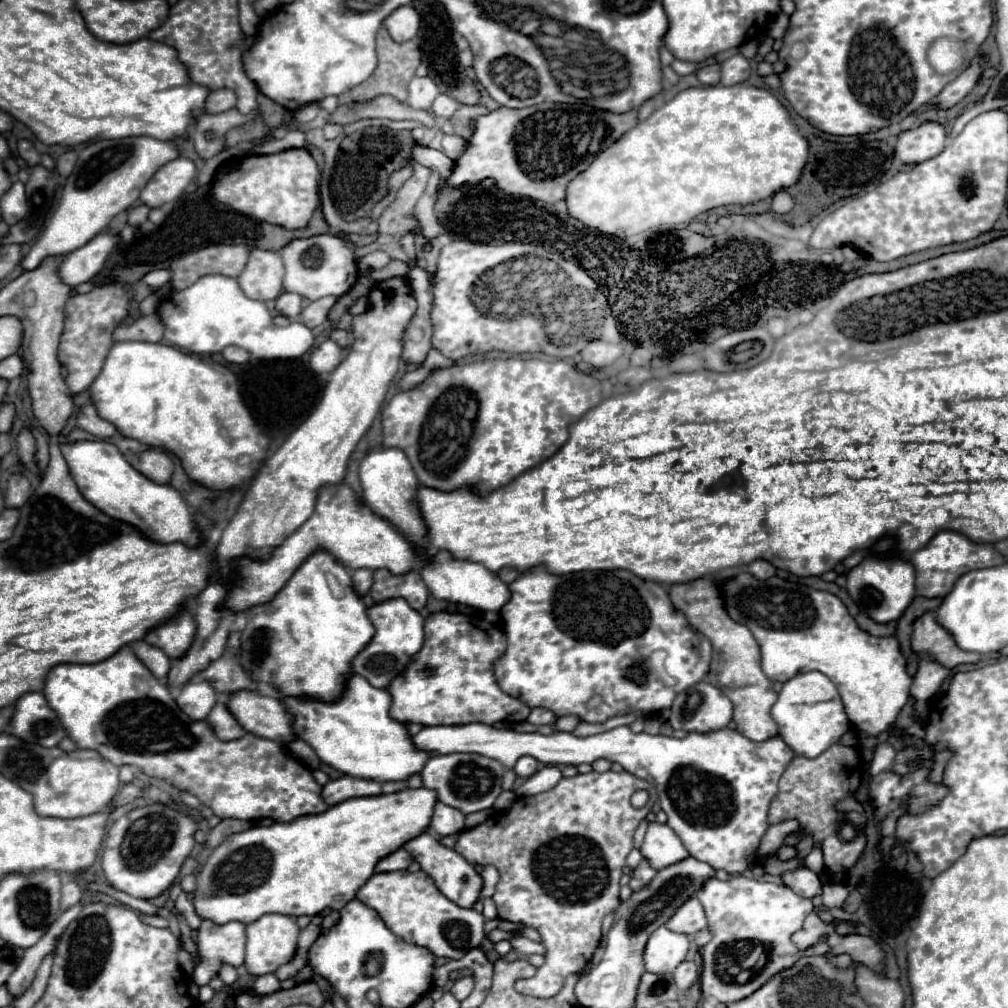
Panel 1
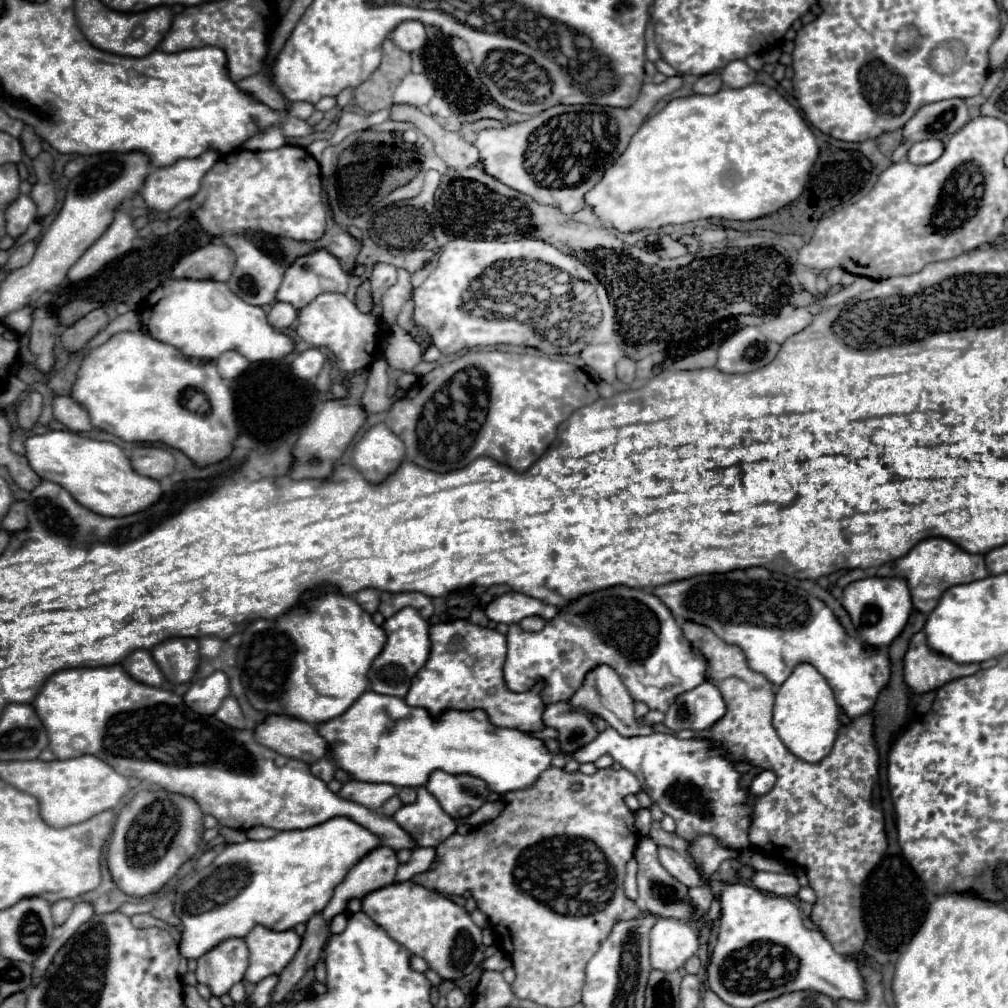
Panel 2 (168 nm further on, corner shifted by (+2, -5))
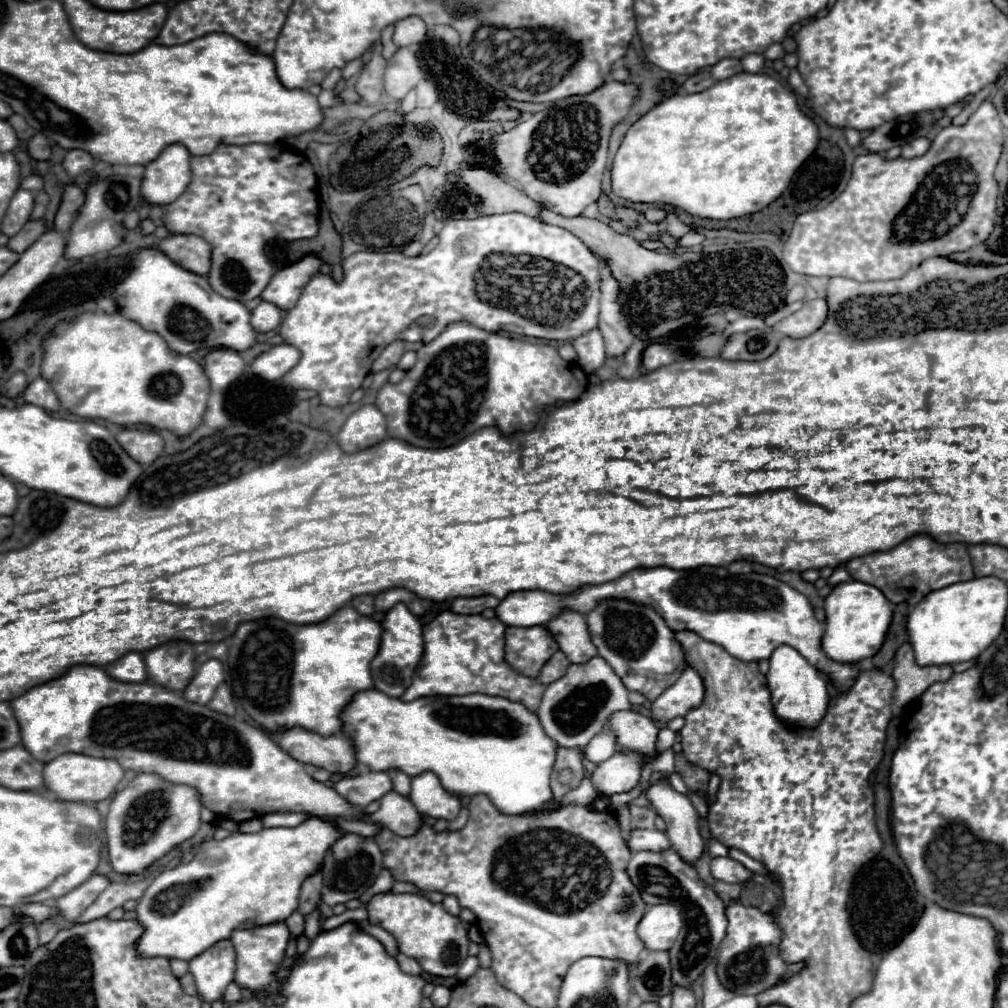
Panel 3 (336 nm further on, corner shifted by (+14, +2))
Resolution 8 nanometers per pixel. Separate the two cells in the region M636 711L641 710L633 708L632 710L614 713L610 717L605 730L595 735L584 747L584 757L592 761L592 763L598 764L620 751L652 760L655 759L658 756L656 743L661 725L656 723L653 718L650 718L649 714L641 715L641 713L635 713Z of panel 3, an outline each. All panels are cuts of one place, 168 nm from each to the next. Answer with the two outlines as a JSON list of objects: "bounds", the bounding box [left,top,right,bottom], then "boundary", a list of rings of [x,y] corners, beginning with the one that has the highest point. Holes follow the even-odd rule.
[{"bounds":[606,708,661,759],"boundary":[[[633,708],[614,713],[606,725],[615,733],[620,752],[636,754],[640,757],[655,759],[657,754],[657,738],[661,725],[649,714],[635,713],[641,711]]]},{"bounds":[584,729,619,764],"boundary":[[[606,729],[595,735],[588,745],[584,747],[584,757],[598,764],[606,761],[612,755],[619,752],[615,733],[611,729]]]}]

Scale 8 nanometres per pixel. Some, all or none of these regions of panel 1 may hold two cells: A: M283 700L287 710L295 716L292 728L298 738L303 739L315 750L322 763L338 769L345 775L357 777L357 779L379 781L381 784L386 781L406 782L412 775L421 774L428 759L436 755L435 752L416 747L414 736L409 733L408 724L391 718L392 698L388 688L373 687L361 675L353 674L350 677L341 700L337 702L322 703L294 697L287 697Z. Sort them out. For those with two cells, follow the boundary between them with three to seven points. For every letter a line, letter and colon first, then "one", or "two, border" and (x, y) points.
A: one

